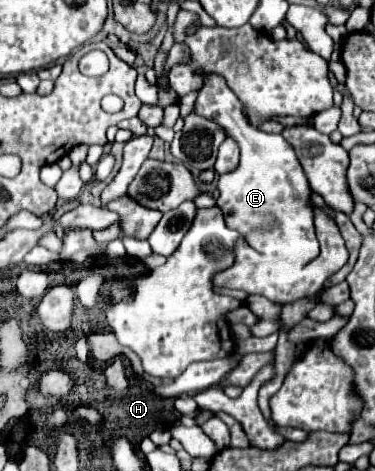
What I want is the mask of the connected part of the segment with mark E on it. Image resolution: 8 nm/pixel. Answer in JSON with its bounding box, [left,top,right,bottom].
[195,77,319,265]

